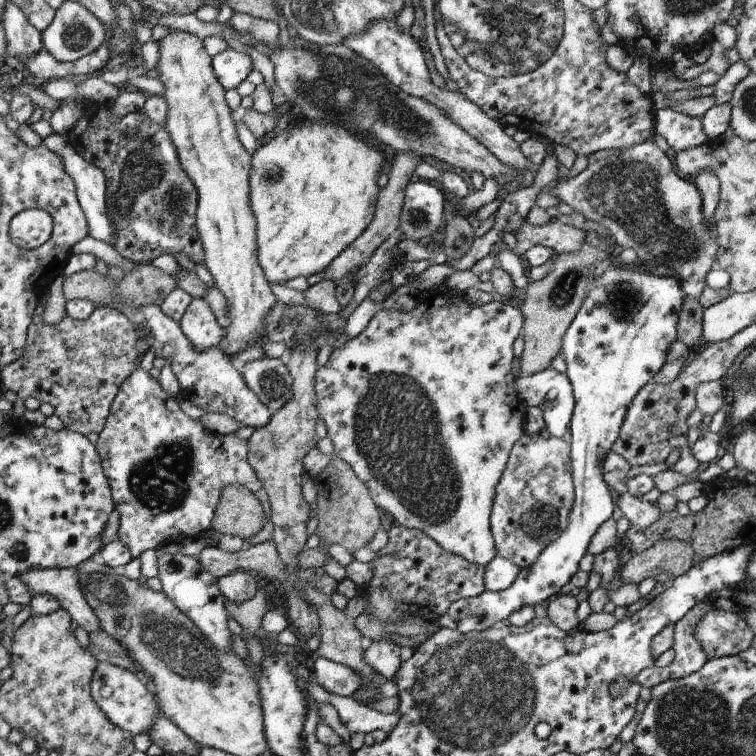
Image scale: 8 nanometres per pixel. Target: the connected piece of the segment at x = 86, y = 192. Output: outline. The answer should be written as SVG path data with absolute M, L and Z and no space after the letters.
M52 133L50 136L43 138L42 144L46 145L48 150L54 151L59 155L64 162L67 173L73 178L78 190L79 202L87 215L88 236L92 236L92 238L96 238L96 240L110 243L117 235L115 234L115 228L111 223L105 201L108 197L105 172L95 164L88 162L81 154L76 153L76 150L74 150L66 136Z

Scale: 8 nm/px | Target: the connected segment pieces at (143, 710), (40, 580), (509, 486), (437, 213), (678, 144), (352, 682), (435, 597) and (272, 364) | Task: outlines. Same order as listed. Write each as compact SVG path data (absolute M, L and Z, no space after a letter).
M100 663L95 670L95 677L91 678L91 695L110 722L130 734L148 734L160 716L158 700L143 678L112 663Z
M76 567L30 569L16 577L27 585L33 598L43 594L51 594L57 598L61 608L67 610L72 615L72 620L76 620L88 634L100 629L97 614L82 594L79 570Z
M526 432L512 447L506 468L496 485L491 510L491 531L497 555L511 560L520 570L536 562L542 551L555 541L569 523L569 514L575 501L575 486L571 471L571 446L568 438L550 436L544 438L540 433L528 435Z
M422 178L407 184L398 228L404 238L416 242L432 238L445 224L446 195L437 183Z
M657 109L654 134L666 138L669 147L679 153L712 142L703 129L701 118L674 109Z
M322 656L316 660L312 672L320 686L343 697L352 696L363 684L359 672Z
M395 524L387 533L389 541L372 563L370 582L357 590L358 595L367 598L366 612L380 620L396 620L400 614L443 615L454 601L475 597L485 591L484 565L446 552L420 529Z
M263 357L249 361L241 374L248 388L272 412L280 410L293 397L293 378L281 359Z

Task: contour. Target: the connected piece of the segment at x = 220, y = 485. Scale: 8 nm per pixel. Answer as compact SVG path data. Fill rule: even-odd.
M137 367L132 378L127 379L128 382L123 382L124 390L119 390L116 406L111 406L112 418L107 418L108 426L104 425L95 447L110 484L114 508L120 515L116 536L135 558L148 549L158 550L168 543L208 534L224 488L238 483L256 492L262 483L248 460L247 441L238 439L234 433L219 435L204 428L199 419L192 419L182 411L180 398L166 393L158 380L151 378L141 367Z

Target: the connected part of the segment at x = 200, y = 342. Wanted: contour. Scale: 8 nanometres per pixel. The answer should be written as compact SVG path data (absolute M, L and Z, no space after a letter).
M200 298L190 301L179 325L186 338L199 351L216 346L224 336L224 330L220 328L221 323L216 322L211 305Z

